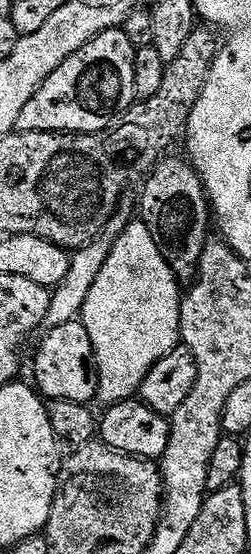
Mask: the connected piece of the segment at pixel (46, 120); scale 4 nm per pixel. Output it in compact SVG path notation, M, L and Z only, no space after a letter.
M111 28L108 32L103 32L82 50L78 50L70 58L42 82L42 86L26 102L26 107L22 114L18 114L17 129L21 132L66 132L69 134L83 134L86 132L107 132L112 125L123 117L124 113L137 103L136 91L134 90L134 58L136 57L136 47L126 38L126 34L120 28Z

